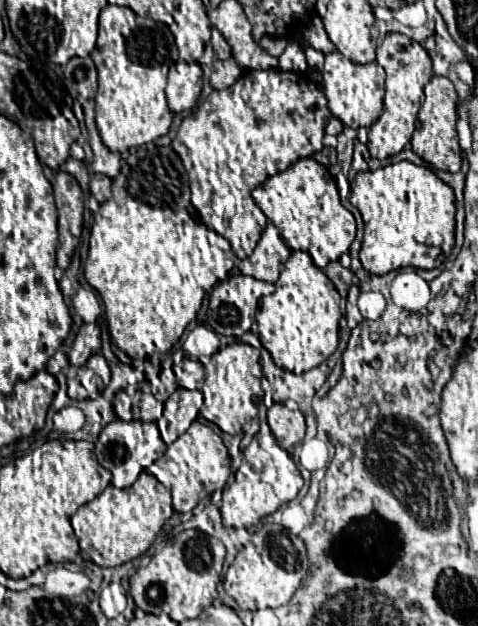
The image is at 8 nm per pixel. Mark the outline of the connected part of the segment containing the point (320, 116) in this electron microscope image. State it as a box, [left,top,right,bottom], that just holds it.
[172,68,332,258]

